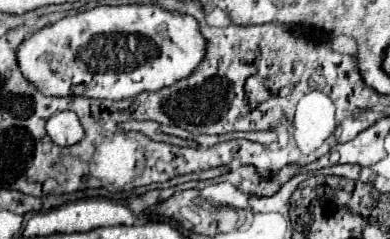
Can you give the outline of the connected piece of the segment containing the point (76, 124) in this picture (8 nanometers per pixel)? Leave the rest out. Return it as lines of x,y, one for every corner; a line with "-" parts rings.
63,111
63,113
55,115
55,117
51,117
47,121
47,133
61,147
75,145
85,135
83,125
81,125
79,117
73,111

